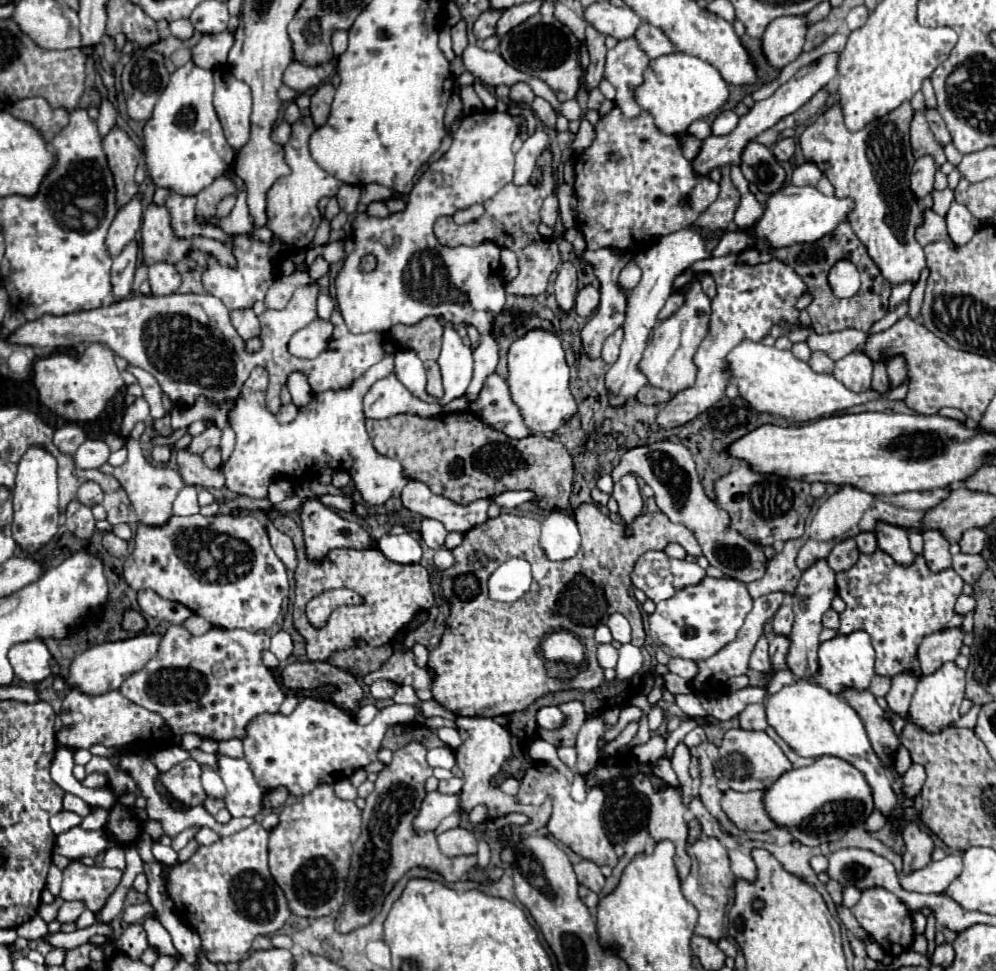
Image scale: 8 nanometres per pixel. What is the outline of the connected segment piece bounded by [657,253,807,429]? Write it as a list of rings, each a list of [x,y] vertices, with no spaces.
[[[735,253],[725,257],[701,259],[683,271],[683,273],[701,273],[701,271],[711,273],[711,277],[717,283],[717,297],[711,303],[713,315],[711,315],[709,333],[703,339],[693,359],[697,365],[695,383],[693,387],[675,393],[657,413],[657,425],[663,429],[685,425],[705,409],[713,407],[725,395],[725,387],[729,385],[725,355],[733,347],[737,347],[737,343],[745,339],[761,341],[769,333],[769,329],[781,323],[783,319],[789,323],[799,323],[799,311],[795,309],[795,301],[807,291],[801,277],[789,265],[775,259],[769,263],[759,263],[755,267],[737,265],[735,259],[737,259]]]

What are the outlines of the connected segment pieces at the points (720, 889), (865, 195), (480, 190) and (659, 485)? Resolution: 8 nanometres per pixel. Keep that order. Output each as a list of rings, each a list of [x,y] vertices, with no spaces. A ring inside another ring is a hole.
[[[701,837],[693,845],[689,845],[687,853],[689,853],[691,861],[693,861],[693,867],[691,867],[689,877],[681,885],[681,891],[683,891],[685,899],[699,913],[695,933],[701,935],[701,937],[711,939],[713,943],[717,943],[721,939],[721,935],[723,935],[723,919],[725,919],[725,907],[729,903],[729,891],[735,885],[737,877],[733,875],[733,871],[729,867],[727,849],[715,837]]]
[[[905,101],[883,119],[851,133],[843,123],[841,107],[833,105],[799,137],[799,147],[805,159],[813,161],[825,173],[835,187],[833,195],[855,201],[855,207],[849,213],[849,223],[867,247],[869,257],[879,267],[881,275],[891,285],[905,281],[917,283],[921,271],[925,269],[923,247],[913,239],[913,231],[917,223],[921,223],[921,209],[915,195],[909,191],[909,171],[915,163],[909,143],[911,119],[913,109],[909,101]]]
[[[477,111],[467,115],[459,129],[453,133],[453,143],[449,151],[433,161],[427,171],[421,173],[419,181],[415,183],[409,193],[409,207],[403,213],[393,213],[387,219],[371,217],[367,213],[357,213],[353,219],[353,241],[355,247],[353,251],[345,257],[341,271],[335,277],[335,299],[339,313],[345,319],[345,325],[353,333],[385,333],[393,325],[403,323],[403,325],[415,325],[423,317],[443,317],[445,321],[451,323],[464,323],[475,325],[477,331],[481,333],[481,343],[473,352],[474,372],[473,381],[469,385],[467,397],[473,401],[479,391],[483,389],[485,377],[495,373],[497,361],[499,361],[499,351],[497,343],[491,337],[491,327],[495,315],[501,313],[505,305],[505,287],[503,287],[503,275],[501,275],[501,263],[499,263],[499,247],[493,241],[483,241],[477,247],[445,247],[439,243],[439,239],[433,233],[433,225],[439,217],[443,215],[453,215],[457,209],[467,209],[475,203],[485,203],[489,197],[493,197],[499,189],[503,189],[507,183],[513,179],[513,163],[515,155],[511,151],[513,139],[517,137],[517,127],[509,115],[497,113],[497,111]],[[373,253],[377,257],[377,271],[373,273],[363,273],[359,271],[359,261],[363,255]]]
[[[659,441],[647,447],[637,447],[633,451],[627,451],[621,463],[611,471],[611,477],[617,483],[625,473],[637,473],[639,477],[645,479],[647,485],[651,485],[651,489],[655,491],[655,501],[659,509],[669,519],[673,519],[673,523],[681,523],[689,527],[693,535],[697,535],[703,555],[709,559],[713,567],[721,569],[729,577],[739,579],[743,583],[757,581],[765,575],[767,559],[763,555],[763,549],[747,541],[737,531],[733,531],[729,527],[729,517],[725,515],[725,511],[721,511],[715,505],[715,501],[711,501],[705,495],[695,463],[693,463],[693,457],[691,457],[691,451],[685,445],[673,443],[673,441]]]

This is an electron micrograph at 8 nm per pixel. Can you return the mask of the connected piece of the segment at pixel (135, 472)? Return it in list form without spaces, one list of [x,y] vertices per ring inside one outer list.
[[[129,437],[125,441],[125,447],[129,451],[127,461],[121,467],[111,467],[109,463],[105,463],[101,467],[101,471],[113,475],[121,483],[121,487],[127,491],[127,495],[131,499],[130,522],[143,523],[143,525],[149,525],[149,527],[163,527],[171,519],[171,515],[173,515],[171,505],[173,505],[177,493],[183,489],[183,479],[171,467],[163,467],[163,465],[159,467],[159,465],[147,463],[145,457],[143,457],[143,453],[141,453],[139,441],[135,441],[135,439]]]

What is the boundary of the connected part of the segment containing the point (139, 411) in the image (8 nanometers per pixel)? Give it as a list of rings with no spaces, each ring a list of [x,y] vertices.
[[[141,397],[141,399],[137,399],[133,405],[127,407],[125,417],[123,417],[123,423],[121,423],[121,435],[123,435],[123,437],[129,437],[133,425],[135,425],[137,421],[145,421],[147,417],[149,417],[149,405],[147,405],[147,401]]]

